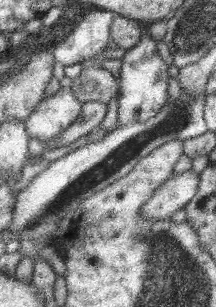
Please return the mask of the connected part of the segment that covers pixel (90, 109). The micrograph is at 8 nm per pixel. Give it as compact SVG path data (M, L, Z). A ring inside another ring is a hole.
M97 101L84 102L84 112L79 120L71 125L61 136L58 136L56 140L47 144L45 148L50 150L59 146L69 146L69 144L77 142L79 138L91 134L103 124L103 120L107 116L107 110L109 110L107 103Z

